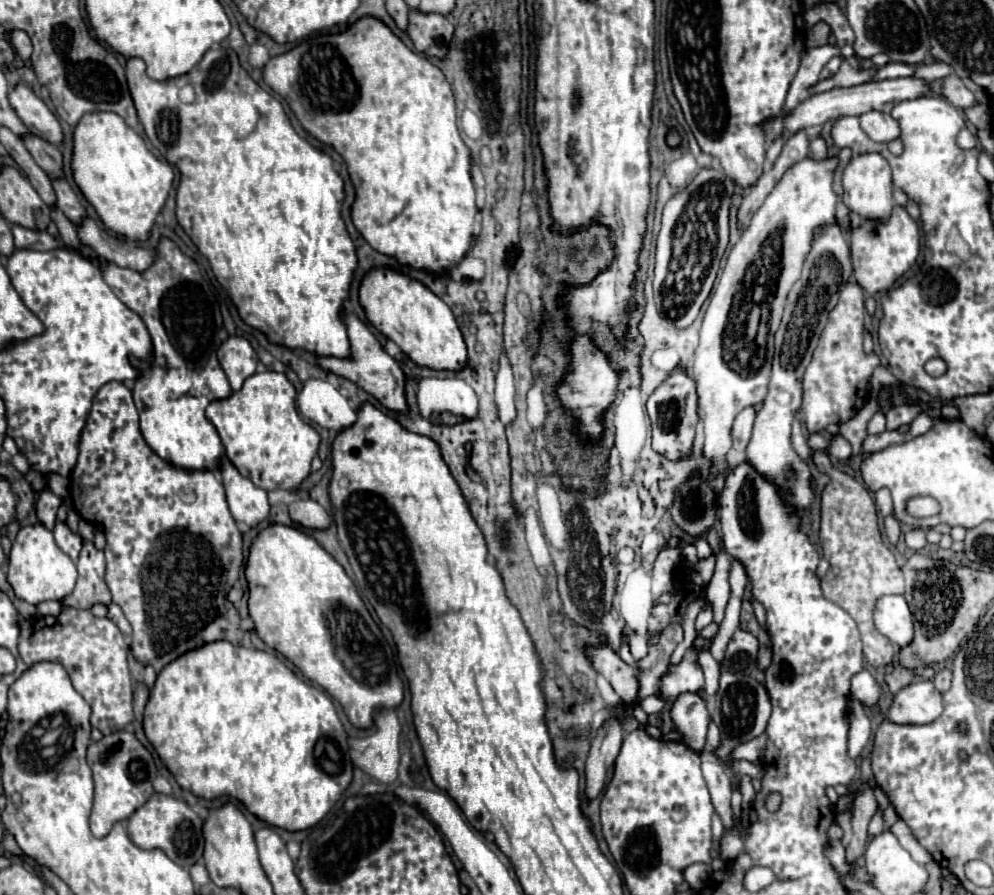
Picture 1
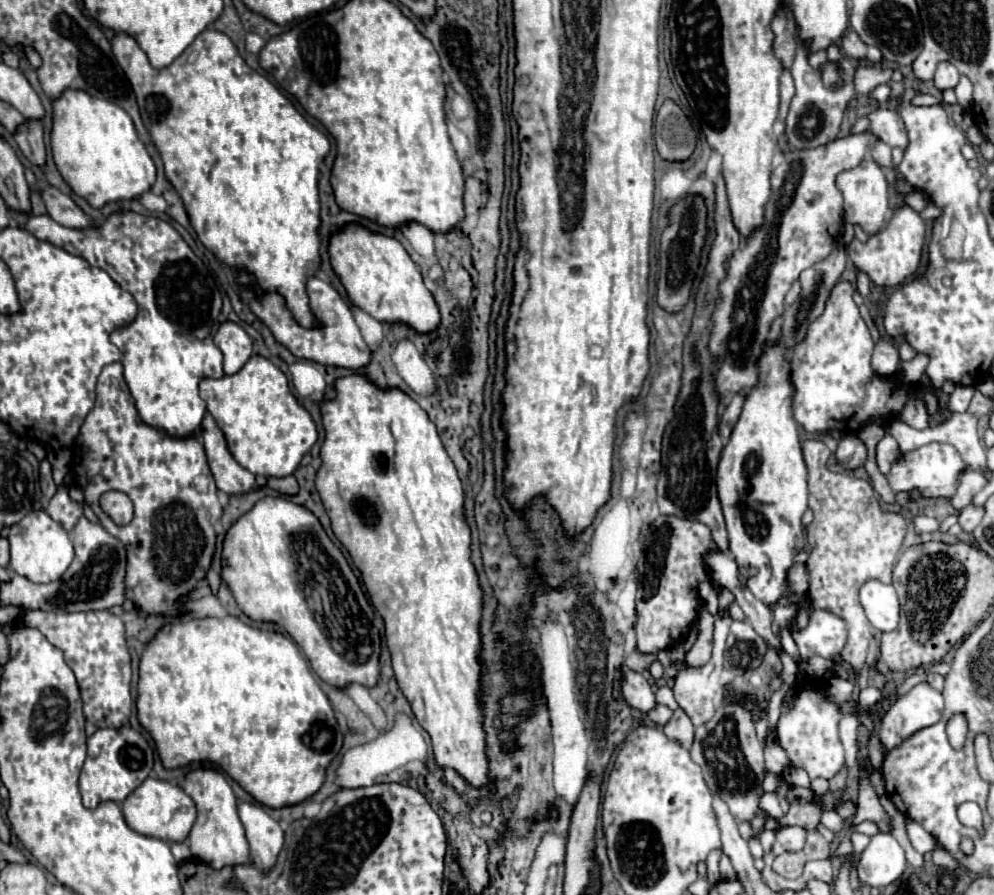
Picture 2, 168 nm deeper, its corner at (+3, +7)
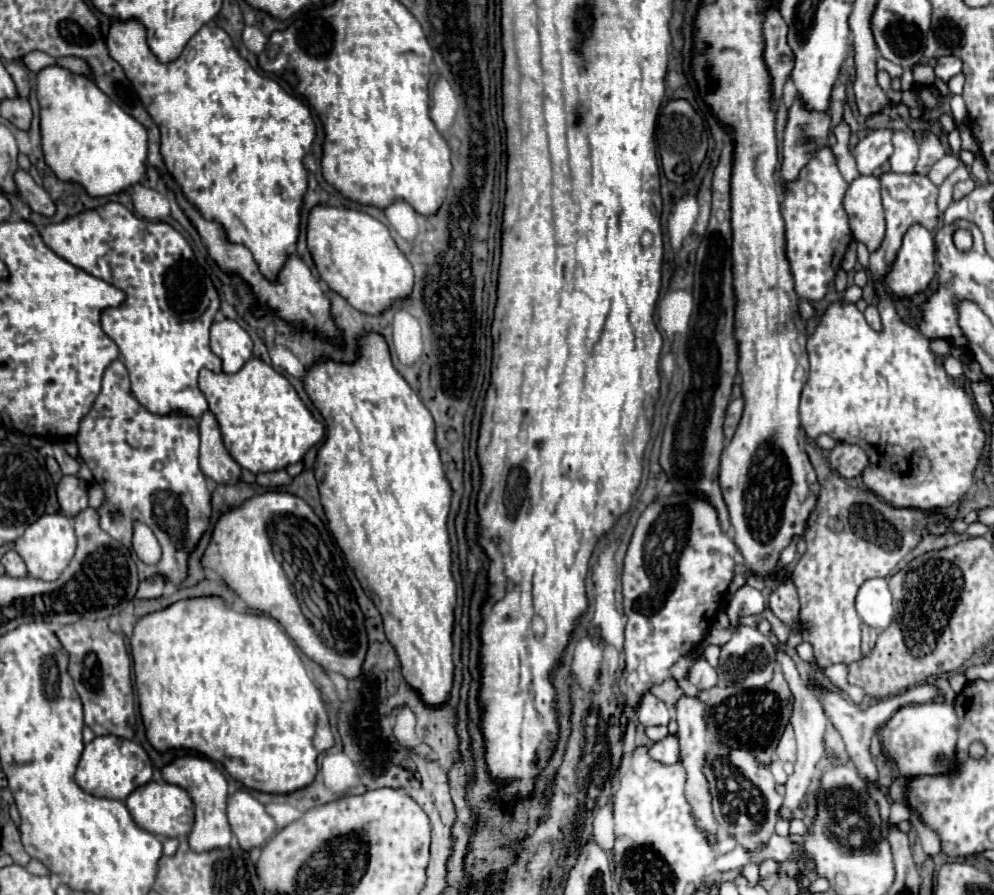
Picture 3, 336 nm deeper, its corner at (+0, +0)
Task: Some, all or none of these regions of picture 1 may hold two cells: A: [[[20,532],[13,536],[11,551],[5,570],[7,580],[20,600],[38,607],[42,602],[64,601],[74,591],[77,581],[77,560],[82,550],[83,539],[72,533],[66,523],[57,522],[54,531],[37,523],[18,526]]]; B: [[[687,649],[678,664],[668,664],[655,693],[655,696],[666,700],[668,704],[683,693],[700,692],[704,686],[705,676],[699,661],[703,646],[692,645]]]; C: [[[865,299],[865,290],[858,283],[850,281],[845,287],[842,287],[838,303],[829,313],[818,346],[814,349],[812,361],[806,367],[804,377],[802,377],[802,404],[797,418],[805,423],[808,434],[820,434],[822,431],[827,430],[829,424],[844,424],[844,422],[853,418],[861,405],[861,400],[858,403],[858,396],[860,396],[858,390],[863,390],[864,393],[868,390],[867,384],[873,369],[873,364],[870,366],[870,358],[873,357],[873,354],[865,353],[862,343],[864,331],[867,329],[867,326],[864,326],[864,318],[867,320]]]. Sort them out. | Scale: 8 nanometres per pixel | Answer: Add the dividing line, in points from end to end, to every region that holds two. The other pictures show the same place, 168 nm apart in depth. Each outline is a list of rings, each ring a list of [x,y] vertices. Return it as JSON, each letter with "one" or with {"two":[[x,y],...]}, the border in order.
{"A":{"two":[[53,531],[52,535],[55,543],[76,563]]},"B":"one","C":"one"}

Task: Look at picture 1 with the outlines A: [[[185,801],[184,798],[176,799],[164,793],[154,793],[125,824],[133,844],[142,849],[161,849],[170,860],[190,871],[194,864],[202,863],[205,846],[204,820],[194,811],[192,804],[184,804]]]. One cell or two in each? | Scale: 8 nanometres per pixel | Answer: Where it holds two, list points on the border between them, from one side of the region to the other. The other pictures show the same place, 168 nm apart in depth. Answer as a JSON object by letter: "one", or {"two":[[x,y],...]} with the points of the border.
{"A":"one"}

